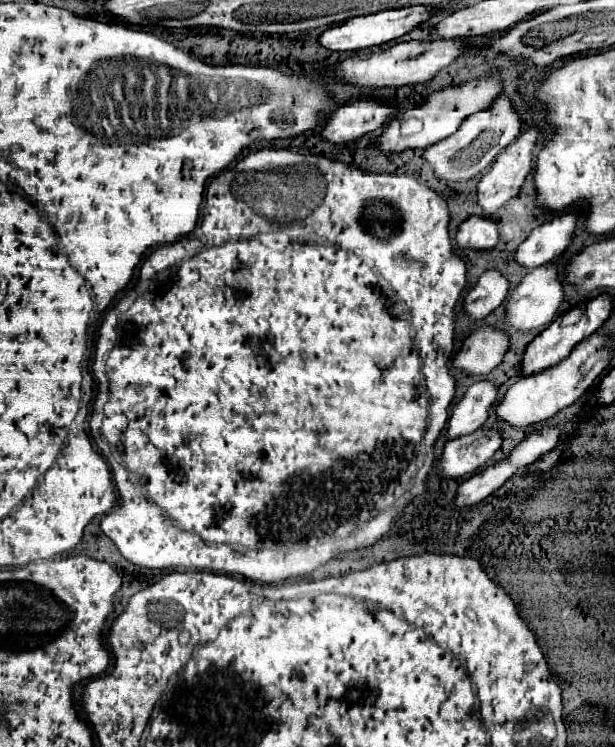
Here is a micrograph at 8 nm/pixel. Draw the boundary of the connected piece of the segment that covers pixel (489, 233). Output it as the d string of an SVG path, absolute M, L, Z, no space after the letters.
M470 216L466 222L462 222L456 234L458 250L486 252L492 250L496 244L498 244L498 226L490 218Z

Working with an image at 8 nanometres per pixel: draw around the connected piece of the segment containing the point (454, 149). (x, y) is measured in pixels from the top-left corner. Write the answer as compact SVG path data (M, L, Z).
M500 96L492 102L490 108L468 116L452 136L426 148L422 158L428 164L432 164L438 180L468 182L474 176L482 174L494 162L494 158L518 136L518 132L520 132L520 116L516 114L510 100Z

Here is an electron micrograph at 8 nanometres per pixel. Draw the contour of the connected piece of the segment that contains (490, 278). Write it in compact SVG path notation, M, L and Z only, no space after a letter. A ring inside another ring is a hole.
M488 270L480 276L478 284L468 292L468 296L462 302L462 308L468 314L468 318L482 320L502 304L506 294L508 280L500 272Z

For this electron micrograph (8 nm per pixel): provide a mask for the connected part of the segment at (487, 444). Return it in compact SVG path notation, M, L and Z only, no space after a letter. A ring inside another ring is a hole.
M480 428L474 434L460 436L452 442L446 442L444 452L436 466L436 474L440 478L460 478L466 474L474 474L494 456L494 452L500 446L502 438L488 436L486 428Z

